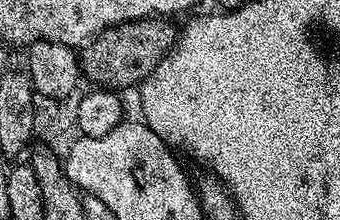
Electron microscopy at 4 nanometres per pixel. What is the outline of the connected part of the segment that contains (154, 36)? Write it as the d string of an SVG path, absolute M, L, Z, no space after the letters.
M164 17L140 18L134 22L124 22L118 26L112 26L97 35L92 42L86 42L79 50L79 70L93 81L92 85L114 92L124 91L124 86L136 87L145 81L145 77L154 70L163 59L169 56L169 51L177 44L178 27L172 26L172 21Z

